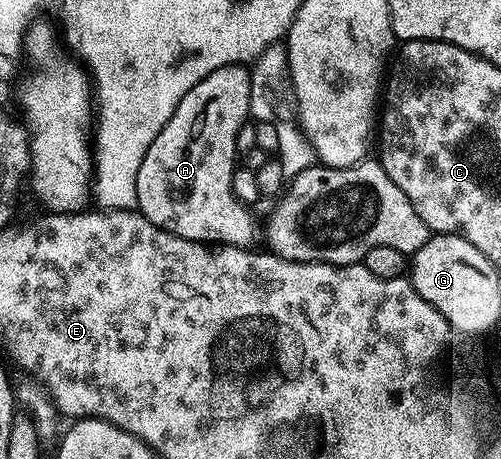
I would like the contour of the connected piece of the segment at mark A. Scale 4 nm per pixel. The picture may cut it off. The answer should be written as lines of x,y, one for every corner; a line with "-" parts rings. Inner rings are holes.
225,65
216,71
212,71
204,79
200,79
200,83
196,83
196,87
192,87
192,91
188,91
188,95
184,95
184,99
180,99
172,119
168,119
168,123
160,131
160,135
156,135
156,139
152,139
152,147
148,147
148,155
144,155
144,163
140,163
140,175
136,175
136,199
138,200
137,212
149,219
156,228
167,229
169,233
174,233
176,236
189,241
217,243
221,246
237,245
239,247
246,247
251,244
249,241
254,237
254,221
250,218
251,210
235,197
231,189
236,168
236,162
234,162
234,157
236,158
234,148
236,135
240,131
240,127
247,124
250,117
249,79
250,70
246,65

